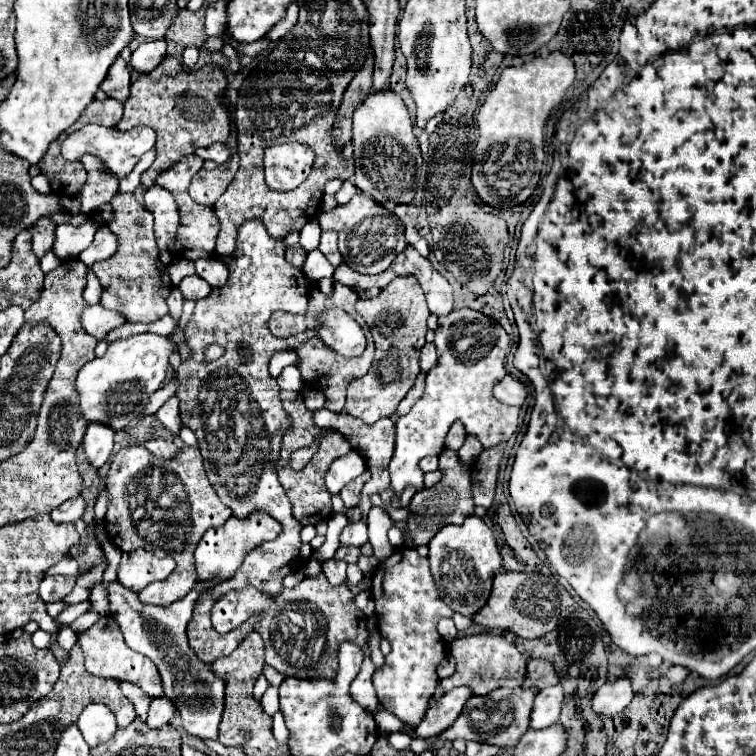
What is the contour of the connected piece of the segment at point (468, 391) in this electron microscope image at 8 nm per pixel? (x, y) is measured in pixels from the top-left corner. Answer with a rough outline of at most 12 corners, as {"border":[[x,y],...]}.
{"border":[[463,307],[439,317],[437,365],[395,425],[393,509],[453,421],[483,447],[517,433],[491,393],[507,331]]}

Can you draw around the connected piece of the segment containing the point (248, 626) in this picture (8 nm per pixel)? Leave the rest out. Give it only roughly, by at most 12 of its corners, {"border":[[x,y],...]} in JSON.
{"border":[[197,605],[187,623],[189,645],[211,665],[254,631],[253,615],[227,635],[213,629],[213,605]]}

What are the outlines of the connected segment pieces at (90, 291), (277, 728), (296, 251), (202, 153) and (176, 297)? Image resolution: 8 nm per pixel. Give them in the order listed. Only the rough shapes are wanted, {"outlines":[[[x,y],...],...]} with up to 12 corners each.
{"outlines":[[[93,271],[87,273],[83,297],[89,305],[99,303],[101,285]],[[281,713],[273,715],[273,735],[279,743],[289,741]],[[293,245],[285,251],[291,265],[303,267],[305,249]],[[217,142],[197,149],[201,159],[223,163],[229,157],[229,149]],[[177,287],[169,297],[169,315],[179,321],[183,295]]]}

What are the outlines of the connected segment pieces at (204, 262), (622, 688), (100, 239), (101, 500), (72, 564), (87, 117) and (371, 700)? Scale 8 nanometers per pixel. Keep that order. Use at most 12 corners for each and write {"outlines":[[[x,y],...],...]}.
{"outlines":[[[215,257],[199,259],[195,273],[211,287],[227,283],[227,265]],[[629,677],[605,683],[593,697],[599,715],[621,713],[635,697]],[[99,225],[93,243],[79,253],[87,267],[117,251],[117,235]],[[103,489],[95,501],[95,519],[105,517],[109,493]],[[63,559],[45,575],[79,575],[75,559]],[[113,97],[93,101],[67,129],[73,133],[87,123],[115,127],[123,105]],[[365,657],[351,683],[351,697],[369,713],[379,707],[373,683],[375,665]]]}

